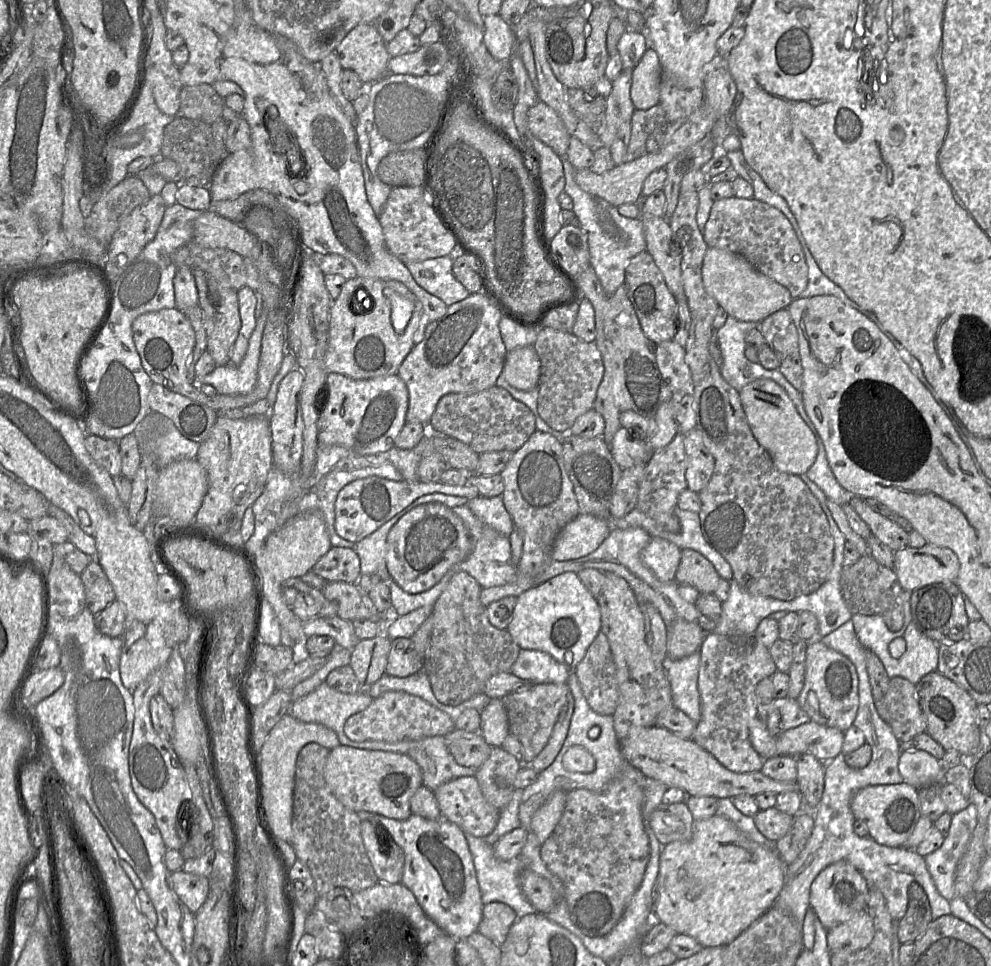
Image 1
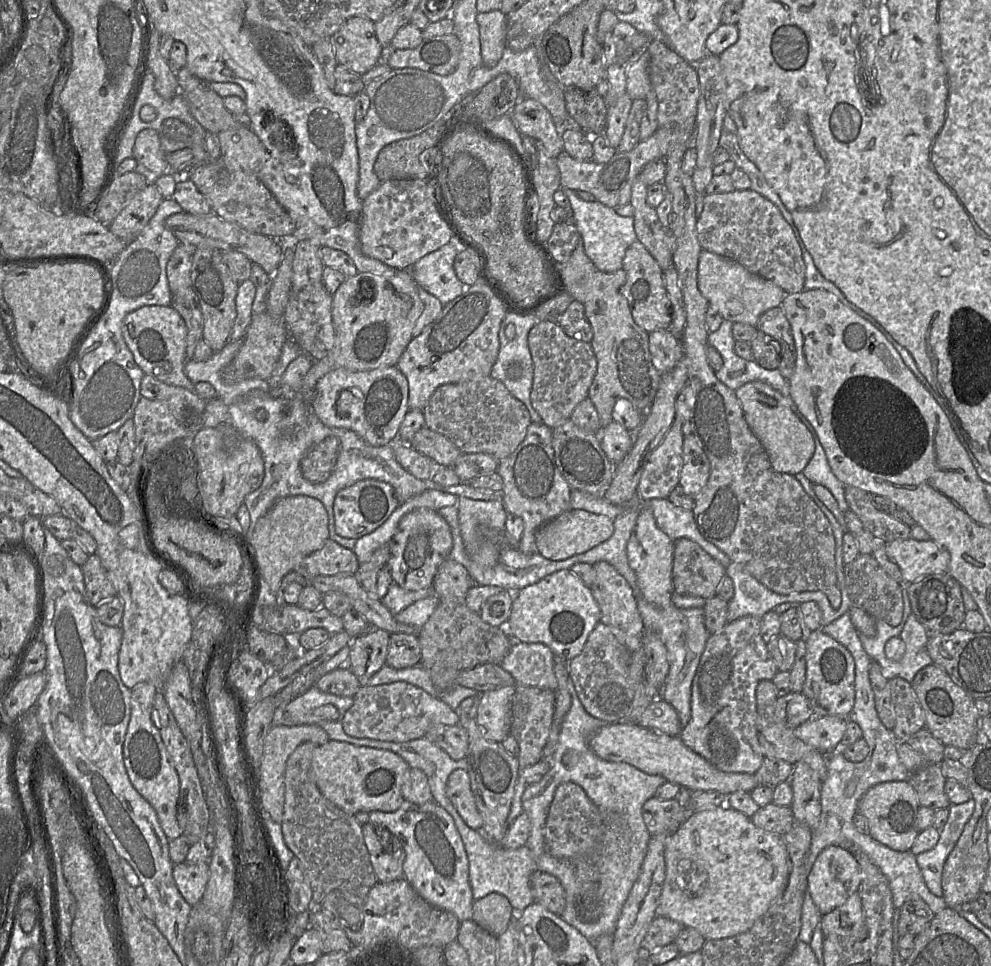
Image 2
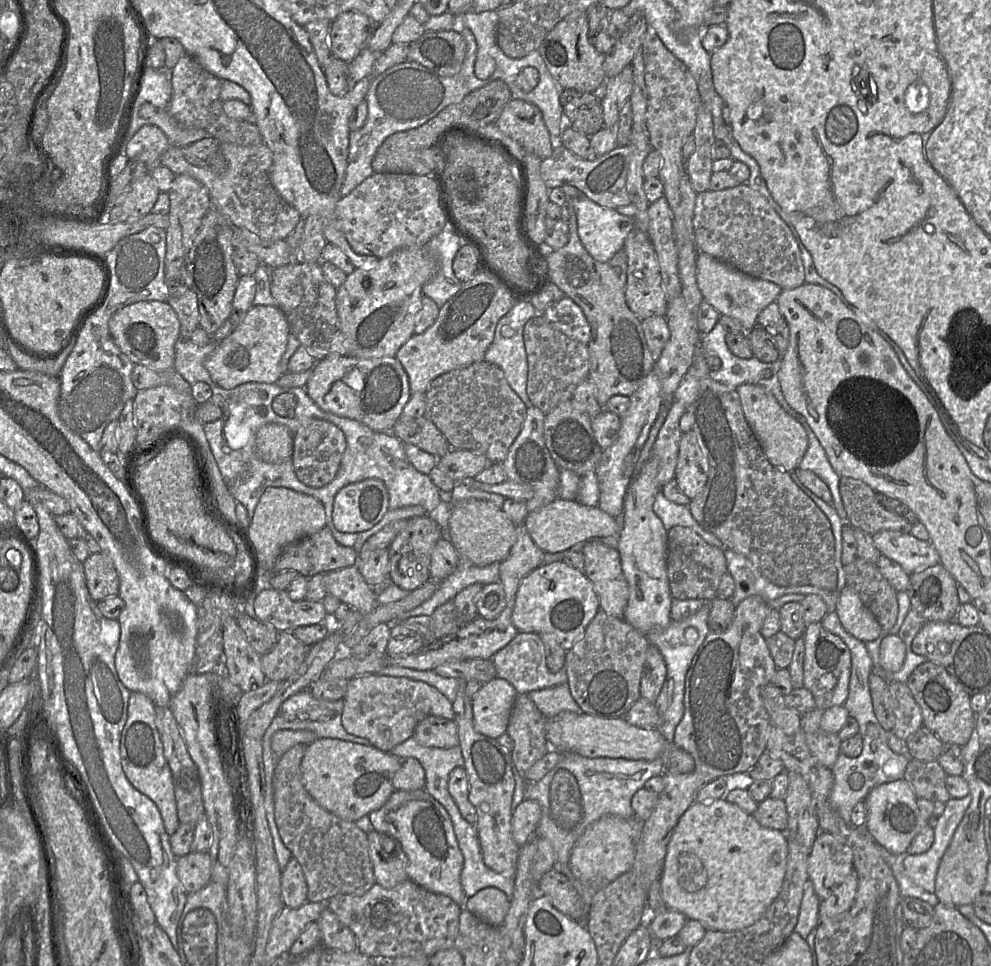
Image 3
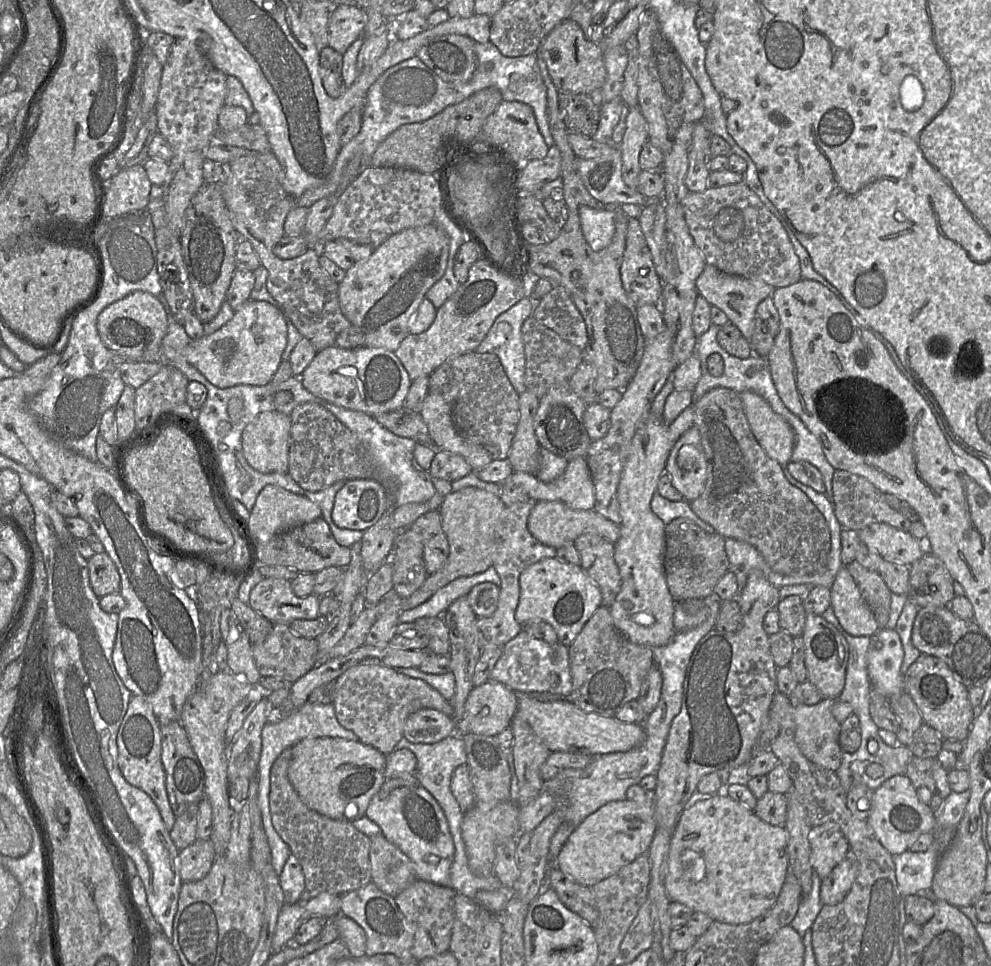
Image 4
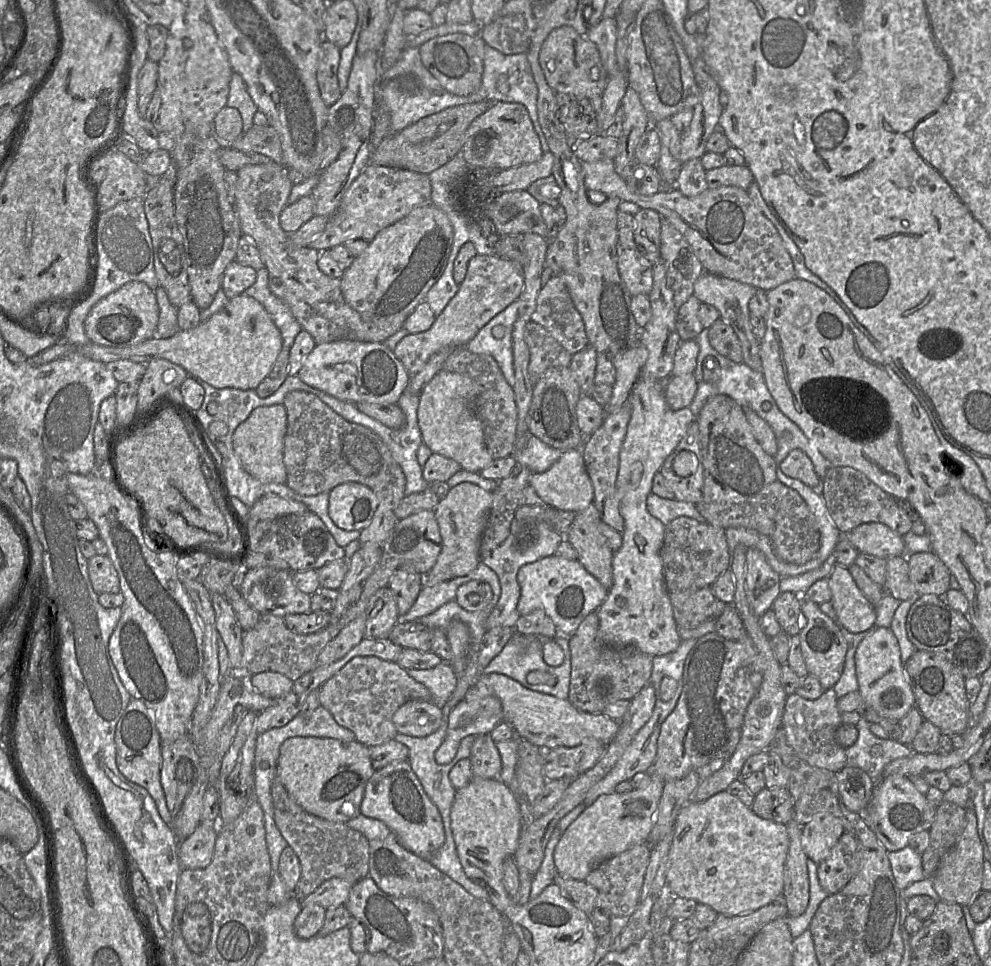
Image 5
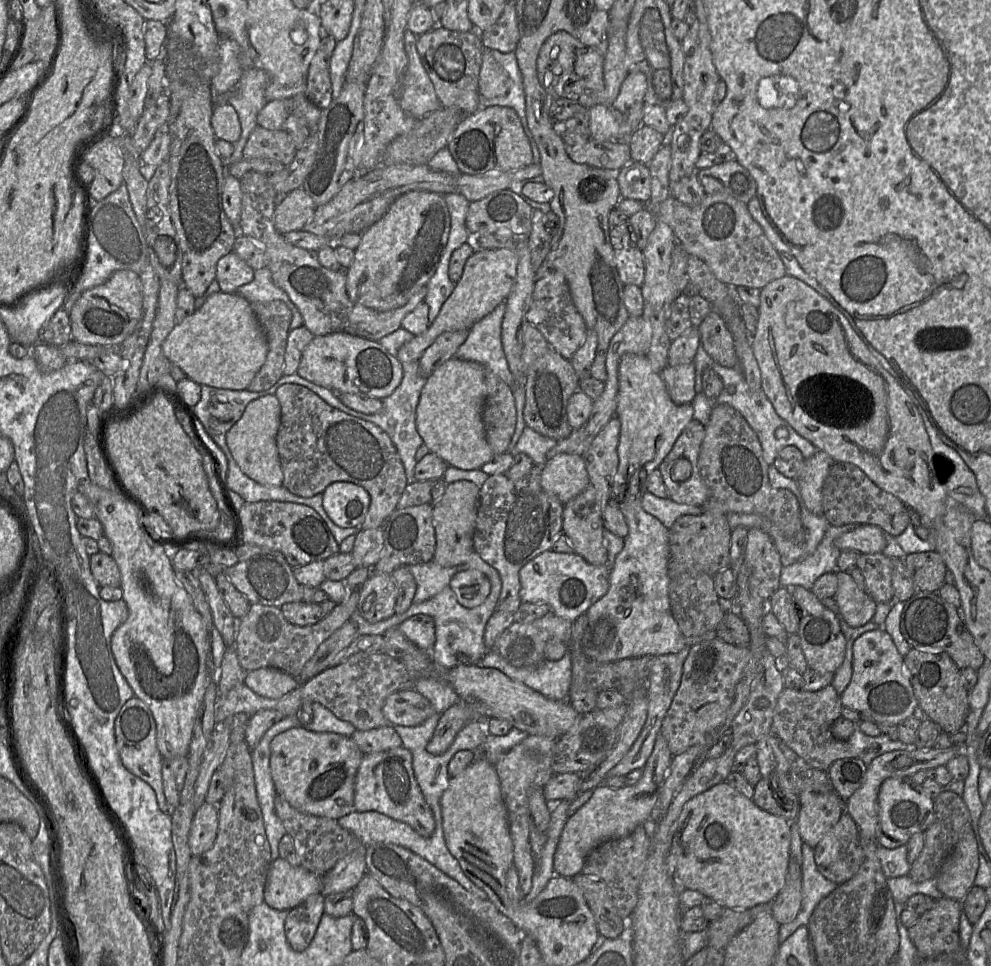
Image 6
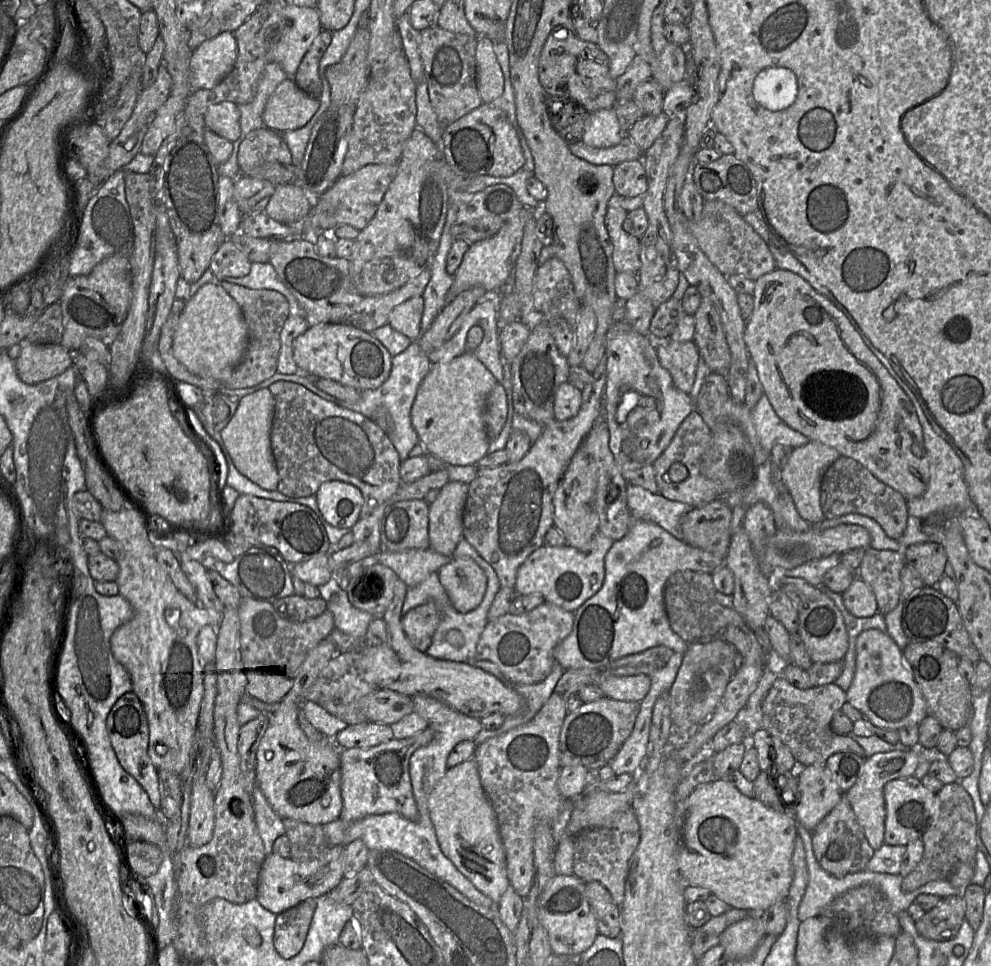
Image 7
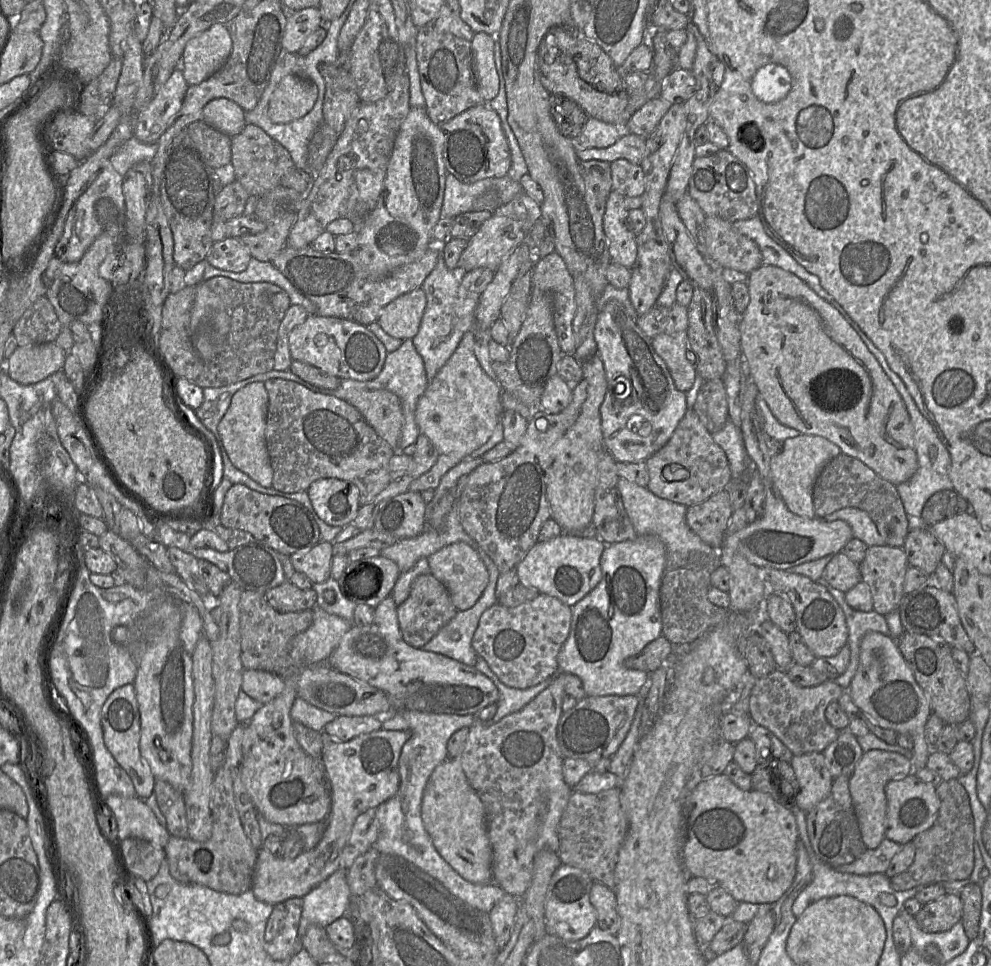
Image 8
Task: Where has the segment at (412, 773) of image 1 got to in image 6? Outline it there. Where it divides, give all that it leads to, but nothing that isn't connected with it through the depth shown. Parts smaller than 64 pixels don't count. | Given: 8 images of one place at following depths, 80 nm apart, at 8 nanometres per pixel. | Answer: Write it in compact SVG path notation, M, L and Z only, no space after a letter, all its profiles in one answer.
M301 726L290 728L275 736L270 744L269 766L276 794L302 813L338 820L355 811L355 779L363 756L350 737L312 732Z

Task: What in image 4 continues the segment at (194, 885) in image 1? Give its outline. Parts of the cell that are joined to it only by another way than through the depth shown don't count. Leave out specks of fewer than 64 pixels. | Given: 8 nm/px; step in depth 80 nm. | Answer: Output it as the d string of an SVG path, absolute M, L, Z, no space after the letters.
M196 840L179 851L179 870L182 882L194 882L203 879L210 871L216 859L213 842Z

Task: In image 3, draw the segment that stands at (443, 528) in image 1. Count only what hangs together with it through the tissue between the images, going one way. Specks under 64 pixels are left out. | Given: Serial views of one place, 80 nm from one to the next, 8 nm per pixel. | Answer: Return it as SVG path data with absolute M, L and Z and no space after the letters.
M428 515L408 520L407 526L395 537L389 548L389 577L393 584L408 592L429 580L431 553L442 537L440 526Z

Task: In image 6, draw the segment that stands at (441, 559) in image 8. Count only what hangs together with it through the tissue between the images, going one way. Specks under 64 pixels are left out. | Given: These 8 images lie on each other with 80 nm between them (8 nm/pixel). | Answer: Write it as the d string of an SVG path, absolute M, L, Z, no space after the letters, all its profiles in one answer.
M475 569L457 572L452 577L449 587L454 592L458 603L468 609L481 605L491 590L487 576Z

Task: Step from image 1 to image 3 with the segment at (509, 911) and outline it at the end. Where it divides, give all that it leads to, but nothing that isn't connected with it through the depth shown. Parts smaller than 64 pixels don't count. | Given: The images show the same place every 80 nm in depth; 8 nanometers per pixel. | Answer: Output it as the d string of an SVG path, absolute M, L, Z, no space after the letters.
M488 887L467 899L465 908L487 924L499 928L509 911L510 900L501 890Z

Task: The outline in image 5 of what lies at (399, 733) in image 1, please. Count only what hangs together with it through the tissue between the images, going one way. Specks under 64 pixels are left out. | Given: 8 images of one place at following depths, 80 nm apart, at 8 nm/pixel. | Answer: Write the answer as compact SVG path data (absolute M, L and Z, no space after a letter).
M375 656L354 657L318 691L320 705L333 715L339 725L354 732L358 742L369 747L395 739L398 731L393 715L404 703L410 700L433 702L430 691L413 679L406 669L397 662Z

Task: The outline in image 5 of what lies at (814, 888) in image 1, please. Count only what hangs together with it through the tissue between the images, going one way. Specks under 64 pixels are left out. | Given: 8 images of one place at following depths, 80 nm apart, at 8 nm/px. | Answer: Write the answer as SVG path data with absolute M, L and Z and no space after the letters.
M826 812L818 813L802 826L802 848L808 858L818 865L830 855L831 849L844 832L838 818Z

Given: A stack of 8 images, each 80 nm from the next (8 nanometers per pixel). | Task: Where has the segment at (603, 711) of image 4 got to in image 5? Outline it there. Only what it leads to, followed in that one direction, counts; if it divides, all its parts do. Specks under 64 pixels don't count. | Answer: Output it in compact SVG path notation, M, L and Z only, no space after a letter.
M597 611L588 614L569 639L571 677L568 700L578 710L586 713L603 713L607 705L618 700L633 699L649 683L653 660L635 647L615 647L605 643L599 634Z

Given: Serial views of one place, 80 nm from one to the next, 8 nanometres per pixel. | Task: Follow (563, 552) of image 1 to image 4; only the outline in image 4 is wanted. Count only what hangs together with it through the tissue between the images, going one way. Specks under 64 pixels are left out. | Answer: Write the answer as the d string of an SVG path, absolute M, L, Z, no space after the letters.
M558 501L537 502L528 517L528 530L540 543L558 549L573 544L582 534L596 532L614 545L620 538L619 525L594 510L576 510Z

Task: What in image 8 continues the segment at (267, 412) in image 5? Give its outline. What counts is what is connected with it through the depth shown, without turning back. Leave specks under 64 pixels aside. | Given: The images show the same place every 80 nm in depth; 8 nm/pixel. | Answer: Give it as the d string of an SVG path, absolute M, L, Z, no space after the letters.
M253 382L239 389L218 424L218 432L232 464L263 487L271 488L273 469L267 451L265 430L268 393L263 382Z

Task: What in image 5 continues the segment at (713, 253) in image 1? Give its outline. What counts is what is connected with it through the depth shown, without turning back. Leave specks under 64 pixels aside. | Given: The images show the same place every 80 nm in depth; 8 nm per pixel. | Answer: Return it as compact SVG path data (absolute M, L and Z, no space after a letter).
M704 271L694 283L693 296L701 302L714 306L720 313L720 317L734 330L741 344L743 363L753 370L761 371L760 343L756 340L750 326L749 301L756 288L736 280L728 279Z

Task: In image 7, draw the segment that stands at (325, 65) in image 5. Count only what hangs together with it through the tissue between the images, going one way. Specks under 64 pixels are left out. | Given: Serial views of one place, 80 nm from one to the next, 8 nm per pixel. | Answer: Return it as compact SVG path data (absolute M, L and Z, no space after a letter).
M322 29L304 55L294 78L295 83L302 91L318 100L320 100L322 93L319 65L331 40L332 32Z

